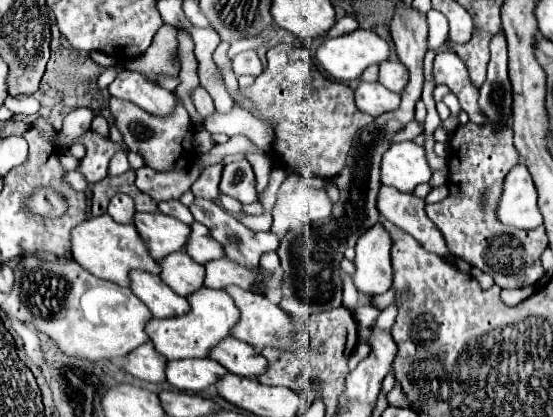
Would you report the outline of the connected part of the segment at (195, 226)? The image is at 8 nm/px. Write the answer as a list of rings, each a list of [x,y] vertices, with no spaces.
[[[199,222],[191,224],[191,236],[189,236],[189,242],[187,242],[185,250],[199,264],[207,264],[211,260],[223,258],[223,246]]]

